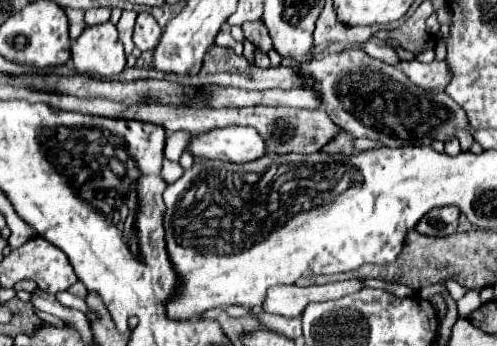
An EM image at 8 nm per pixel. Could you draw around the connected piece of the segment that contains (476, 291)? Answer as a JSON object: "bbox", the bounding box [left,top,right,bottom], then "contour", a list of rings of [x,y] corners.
{"bbox":[457,288,481,318],"contour":[[[471,288],[471,290],[457,302],[457,308],[459,308],[459,316],[461,316],[461,318],[469,316],[473,310],[477,310],[477,308],[481,306],[479,294],[481,294],[481,288]]]}

